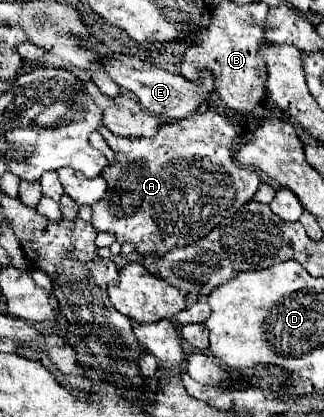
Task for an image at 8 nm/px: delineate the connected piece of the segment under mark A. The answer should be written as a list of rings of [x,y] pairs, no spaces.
[[[213,111],[167,123],[151,139],[117,137],[105,127],[99,133],[115,151],[115,163],[101,173],[107,181],[107,193],[91,207],[93,227],[113,233],[117,243],[133,243],[141,257],[163,257],[175,247],[203,239],[221,219],[251,201],[261,185],[257,171],[241,167],[233,159],[237,129]]]

